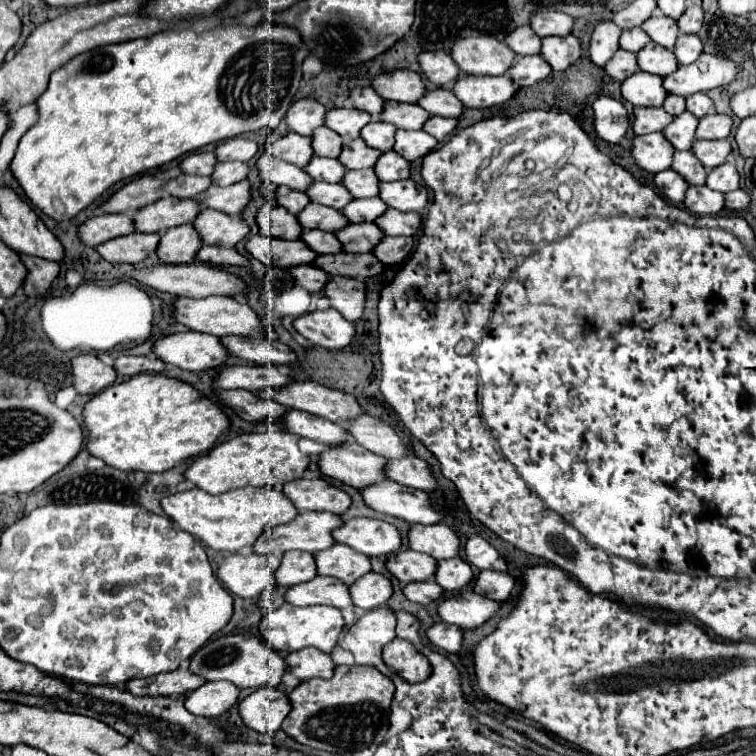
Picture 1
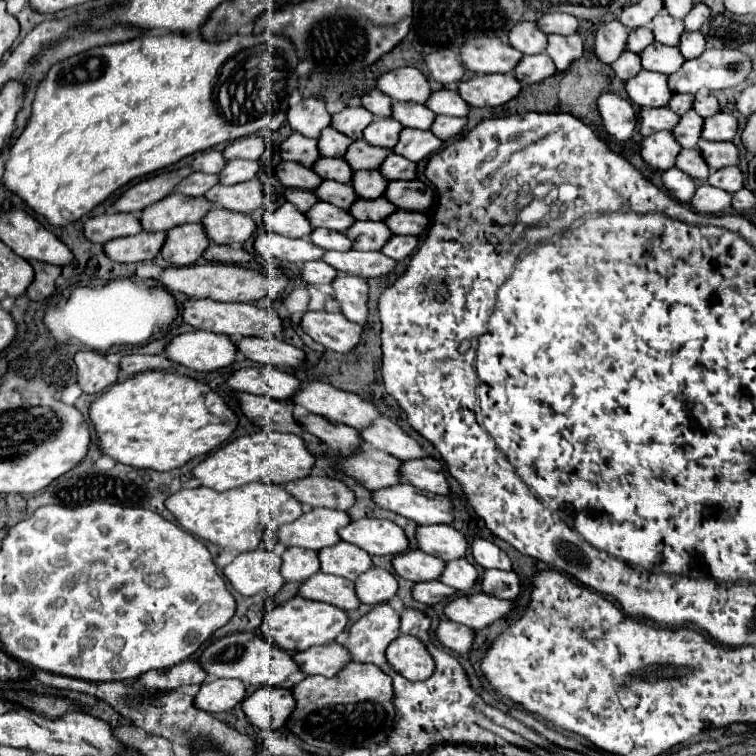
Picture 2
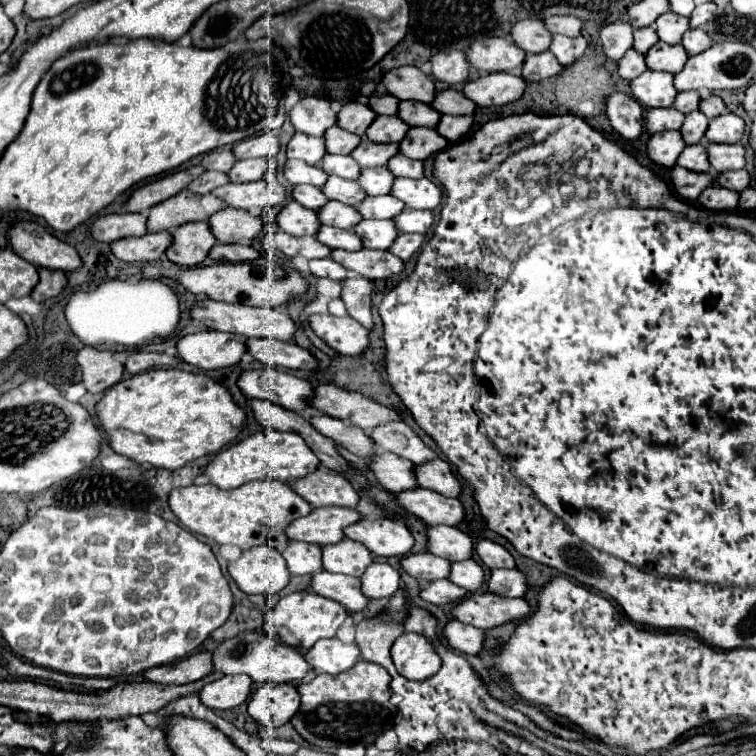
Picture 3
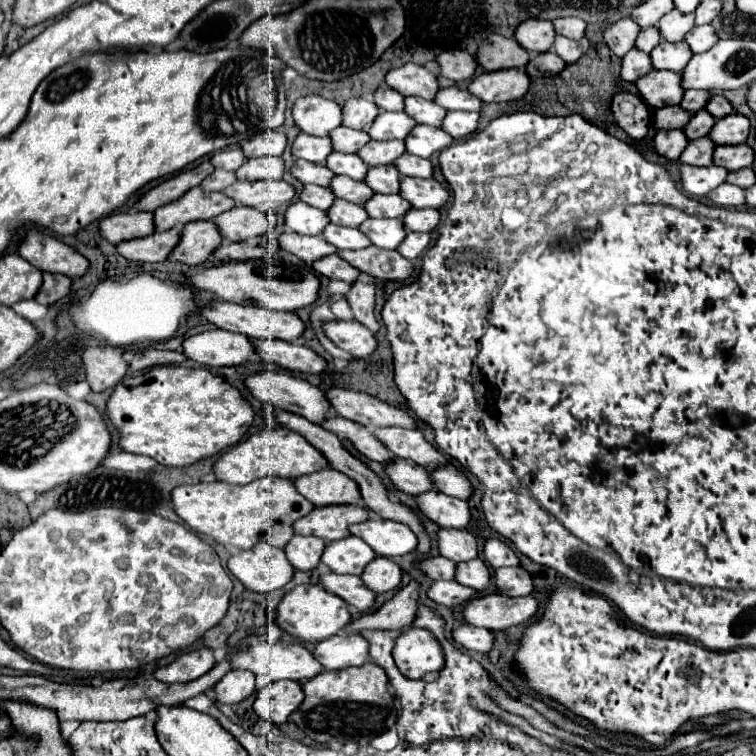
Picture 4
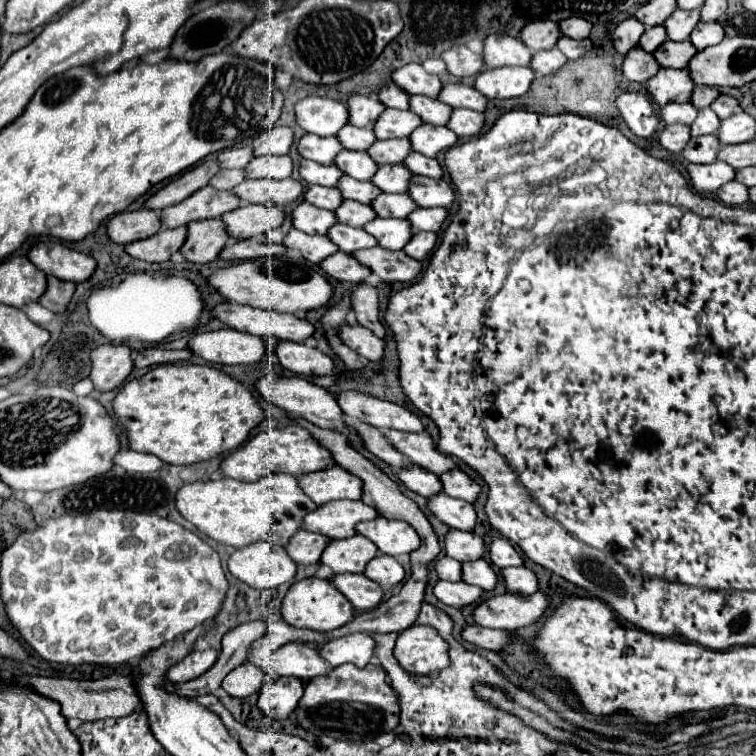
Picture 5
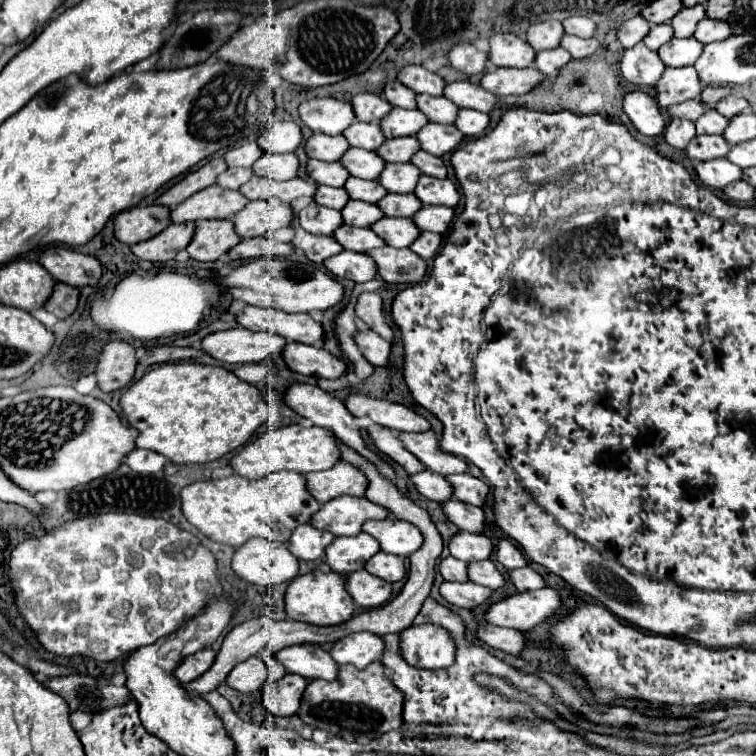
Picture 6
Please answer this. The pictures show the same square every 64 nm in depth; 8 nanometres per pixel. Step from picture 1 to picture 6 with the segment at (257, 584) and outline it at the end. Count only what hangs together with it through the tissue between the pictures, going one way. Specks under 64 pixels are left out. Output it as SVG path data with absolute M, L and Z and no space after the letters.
M252 538L244 546L236 548L232 570L236 572L236 576L250 584L274 588L296 578L298 560L288 552L286 544Z

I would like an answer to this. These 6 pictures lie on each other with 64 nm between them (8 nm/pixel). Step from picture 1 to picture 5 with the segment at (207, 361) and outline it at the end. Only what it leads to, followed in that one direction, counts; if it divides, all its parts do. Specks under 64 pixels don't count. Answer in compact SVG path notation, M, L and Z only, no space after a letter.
M226 328L226 330L214 330L214 332L204 332L204 334L192 336L188 342L188 350L194 356L200 356L202 360L212 362L212 364L256 364L264 356L264 346L268 340L272 340L272 338L260 340L260 336L248 336L244 332Z

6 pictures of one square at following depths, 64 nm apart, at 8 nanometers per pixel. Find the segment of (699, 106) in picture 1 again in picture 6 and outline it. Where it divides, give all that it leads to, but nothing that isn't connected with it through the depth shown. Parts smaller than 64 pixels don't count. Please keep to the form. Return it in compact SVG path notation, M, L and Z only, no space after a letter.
M728 94L726 98L722 98L722 100L714 106L714 110L720 112L722 116L726 116L726 118L732 118L732 116L736 116L738 112L744 112L746 108L748 108L748 102L746 102L744 98L734 96L734 94Z

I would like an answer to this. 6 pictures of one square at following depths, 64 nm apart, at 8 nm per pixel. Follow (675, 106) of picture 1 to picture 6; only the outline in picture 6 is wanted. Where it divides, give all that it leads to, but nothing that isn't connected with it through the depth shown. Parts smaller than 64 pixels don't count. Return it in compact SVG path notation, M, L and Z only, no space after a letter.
M704 86L698 100L700 100L702 104L706 104L706 106L712 108L720 98L724 98L724 96L728 96L728 94L732 94L730 88L722 88L722 86Z

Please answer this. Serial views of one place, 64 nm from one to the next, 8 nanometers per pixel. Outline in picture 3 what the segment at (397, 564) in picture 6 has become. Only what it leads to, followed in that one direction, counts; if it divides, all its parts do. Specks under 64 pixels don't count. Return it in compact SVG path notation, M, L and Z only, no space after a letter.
M374 562L366 568L366 572L360 578L362 582L362 594L368 600L374 598L388 598L392 596L400 586L400 574L390 564Z

